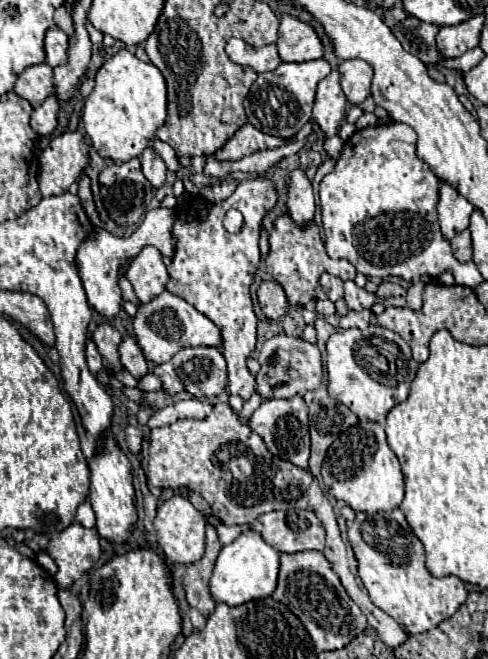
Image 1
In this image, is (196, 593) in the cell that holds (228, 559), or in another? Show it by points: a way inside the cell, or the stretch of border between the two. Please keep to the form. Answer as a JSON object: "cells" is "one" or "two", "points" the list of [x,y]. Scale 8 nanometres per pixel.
{"cells":"two","points":[[217,603],[213,599],[213,596],[211,595],[209,583],[213,574],[213,569],[215,568],[217,557],[221,552],[222,546]]}

